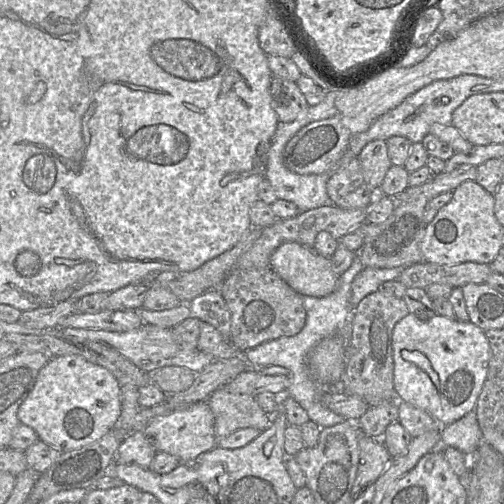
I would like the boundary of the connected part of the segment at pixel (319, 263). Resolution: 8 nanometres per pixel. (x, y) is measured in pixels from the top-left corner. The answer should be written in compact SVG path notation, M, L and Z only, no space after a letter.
M297 242L281 244L270 257L270 268L302 296L331 294L340 276L334 272L331 258Z

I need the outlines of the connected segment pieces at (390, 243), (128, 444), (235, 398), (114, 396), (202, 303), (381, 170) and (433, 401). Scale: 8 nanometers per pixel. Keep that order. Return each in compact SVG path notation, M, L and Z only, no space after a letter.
M462 165L451 172L440 172L427 182L418 186L409 186L401 194L392 197L395 208L386 221L381 224L364 223L364 243L358 252L364 268L407 267L425 262L421 252L421 242L425 234L424 214L428 203L436 196L454 191L467 180L475 181L477 166Z
M136 431L122 440L117 449L115 461L149 468L156 453L156 449L143 431Z
M220 387L208 397L207 403L214 415L217 438L224 438L243 428L255 428L263 432L271 425L267 413L253 396L234 394Z
M80 355L51 357L38 372L35 384L17 411L20 423L32 428L39 440L67 452L88 445L111 430L121 414L120 384L106 368Z
M208 290L187 304L192 316L211 324L225 339L230 340L231 313L218 290Z
M381 139L370 141L363 147L358 159L366 183L373 190L379 190L392 165L388 157L386 141Z
M409 313L397 322L392 334L394 389L399 401L420 408L441 426L472 410L482 390L491 356L485 331L472 322L433 315L426 319Z

